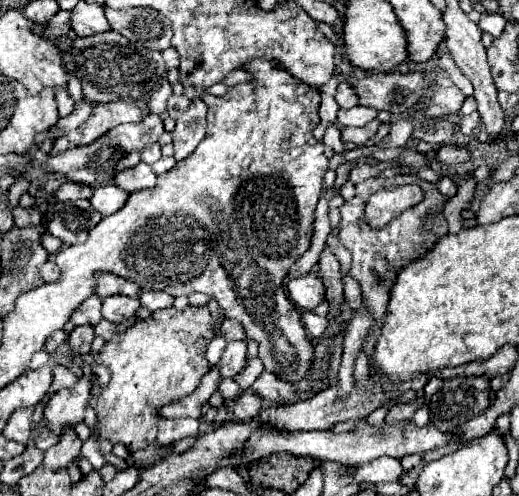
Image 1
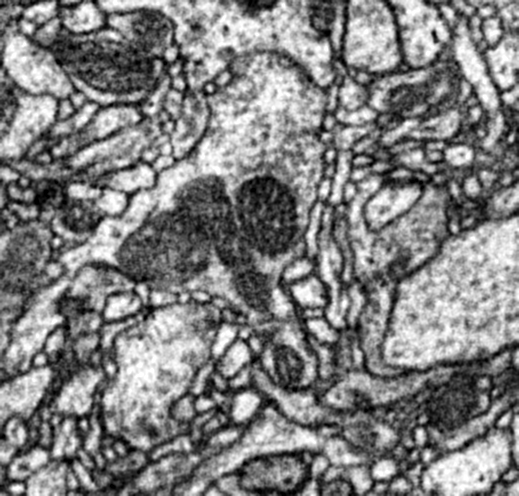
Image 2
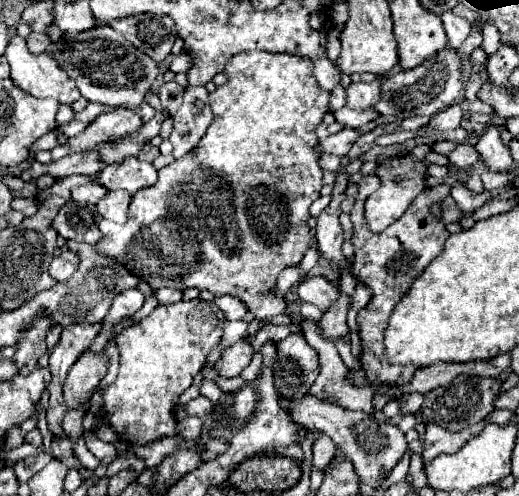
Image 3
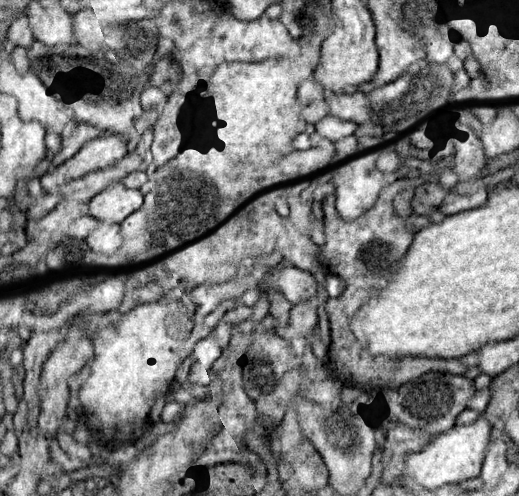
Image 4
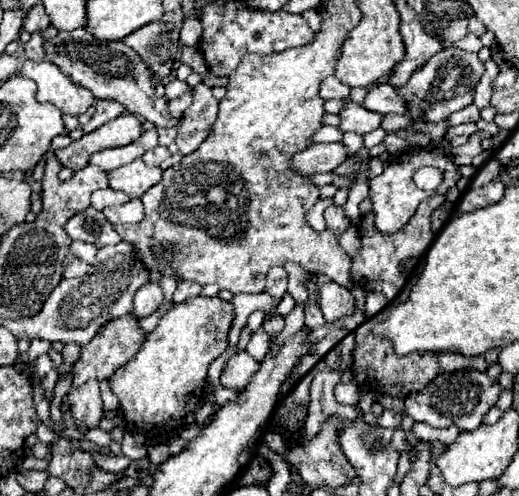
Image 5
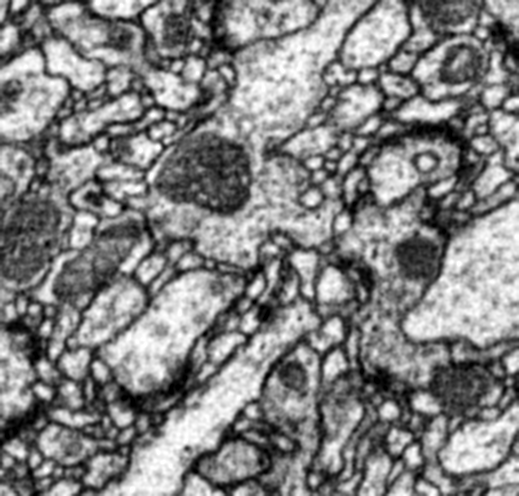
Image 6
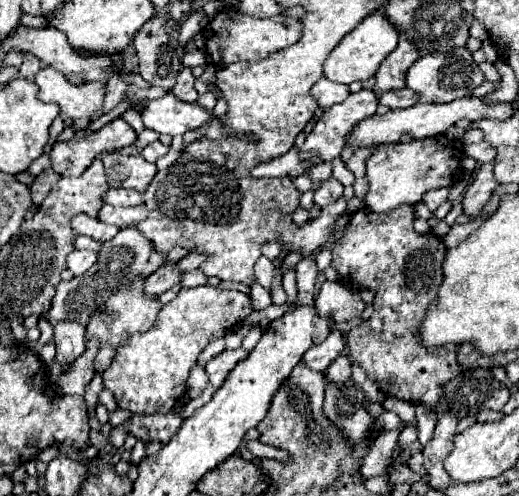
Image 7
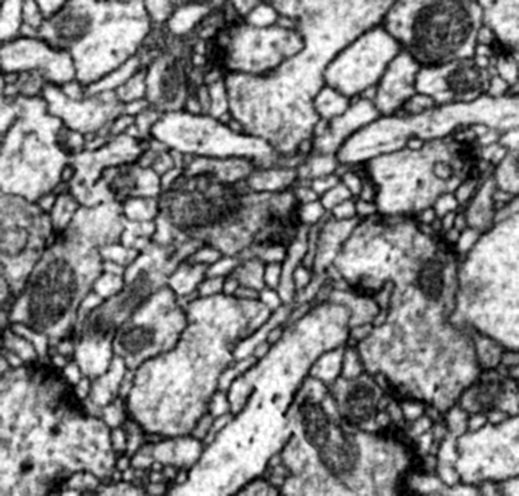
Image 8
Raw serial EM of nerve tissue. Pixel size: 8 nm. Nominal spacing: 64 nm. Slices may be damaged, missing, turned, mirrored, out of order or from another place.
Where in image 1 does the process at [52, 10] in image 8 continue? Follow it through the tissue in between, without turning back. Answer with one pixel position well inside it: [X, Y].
[88, 20]

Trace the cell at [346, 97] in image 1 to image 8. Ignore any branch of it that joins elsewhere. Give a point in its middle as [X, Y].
[418, 103]

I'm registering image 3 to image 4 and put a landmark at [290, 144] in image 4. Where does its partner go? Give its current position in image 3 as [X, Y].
[310, 132]

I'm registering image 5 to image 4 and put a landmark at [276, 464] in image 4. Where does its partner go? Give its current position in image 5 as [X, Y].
[299, 465]

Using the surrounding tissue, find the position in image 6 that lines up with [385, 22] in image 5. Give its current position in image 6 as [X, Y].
[394, 7]

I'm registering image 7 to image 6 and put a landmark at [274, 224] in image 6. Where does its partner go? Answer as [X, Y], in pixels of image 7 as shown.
[270, 241]

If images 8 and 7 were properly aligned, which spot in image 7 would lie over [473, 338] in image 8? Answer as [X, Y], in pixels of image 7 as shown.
[463, 334]

